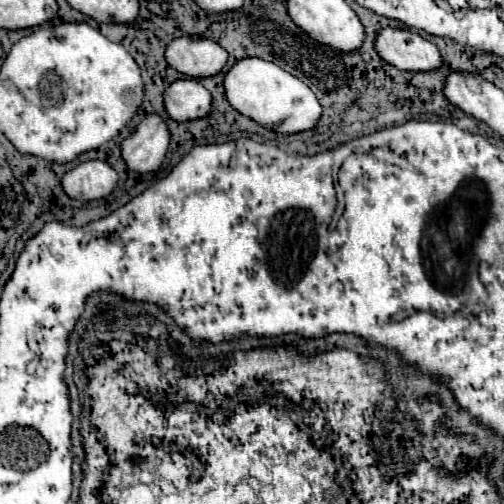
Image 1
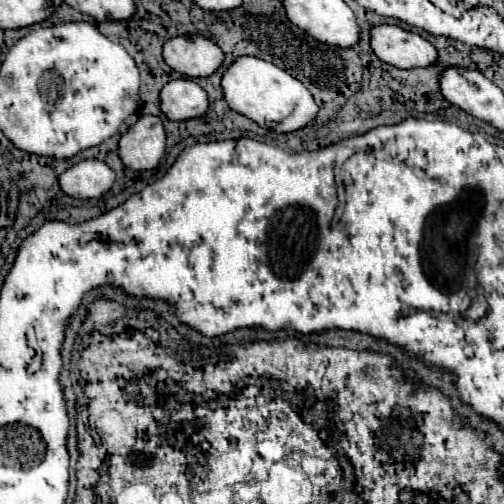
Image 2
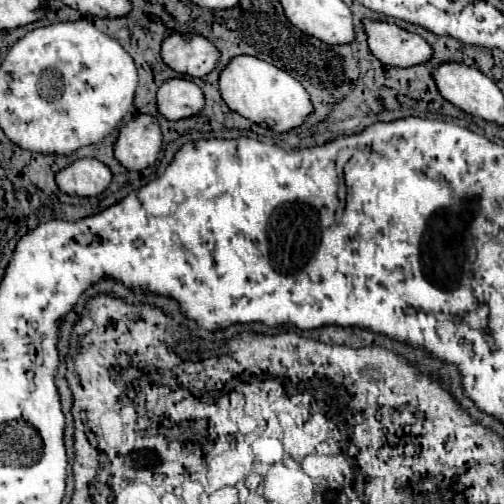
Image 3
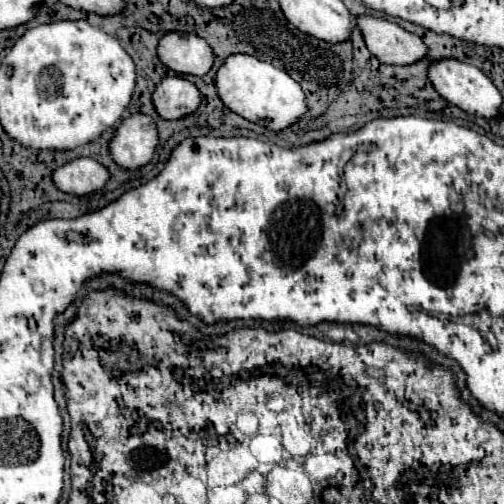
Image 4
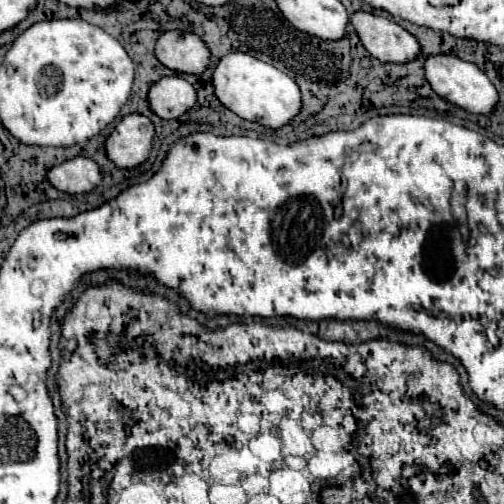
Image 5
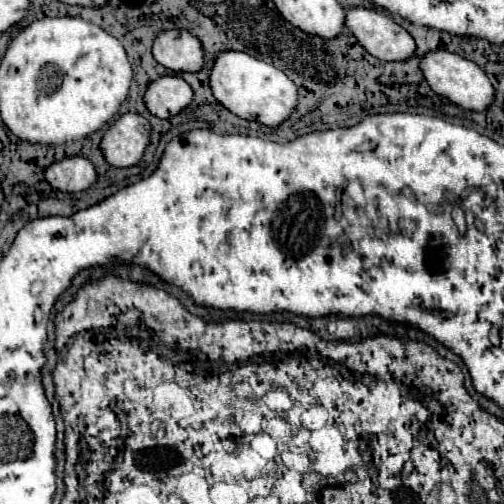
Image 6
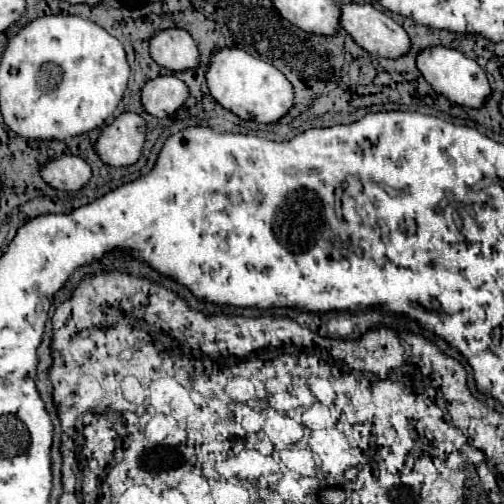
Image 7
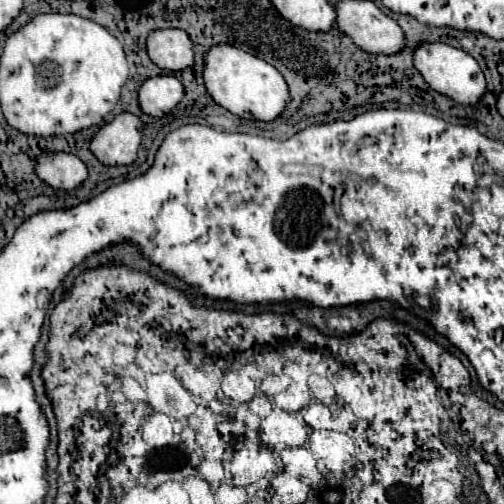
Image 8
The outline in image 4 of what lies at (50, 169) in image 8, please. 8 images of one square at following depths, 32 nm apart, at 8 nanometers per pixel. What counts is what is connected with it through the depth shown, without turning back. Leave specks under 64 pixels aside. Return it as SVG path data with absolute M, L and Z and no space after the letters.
M76 158L52 172L52 182L66 194L90 194L100 190L108 180L108 170L92 158Z

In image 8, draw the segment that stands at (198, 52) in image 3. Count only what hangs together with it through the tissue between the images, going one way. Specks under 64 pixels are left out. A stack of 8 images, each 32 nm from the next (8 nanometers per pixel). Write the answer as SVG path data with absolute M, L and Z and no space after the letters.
M154 30L146 38L146 48L150 60L162 70L178 72L194 62L192 42L184 30Z

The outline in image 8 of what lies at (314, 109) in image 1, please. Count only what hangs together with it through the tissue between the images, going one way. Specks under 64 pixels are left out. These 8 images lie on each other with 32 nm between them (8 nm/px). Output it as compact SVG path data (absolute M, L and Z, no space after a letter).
M230 44L212 46L204 56L204 86L216 104L248 120L274 120L290 100L282 74L268 62Z

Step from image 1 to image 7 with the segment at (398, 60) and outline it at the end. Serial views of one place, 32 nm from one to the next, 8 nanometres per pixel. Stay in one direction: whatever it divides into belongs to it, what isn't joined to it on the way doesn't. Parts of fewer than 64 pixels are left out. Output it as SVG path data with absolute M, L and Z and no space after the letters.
M344 2L340 4L340 26L354 38L354 42L366 52L382 58L396 58L410 50L410 38L402 26L398 26L390 16L376 10L370 2Z

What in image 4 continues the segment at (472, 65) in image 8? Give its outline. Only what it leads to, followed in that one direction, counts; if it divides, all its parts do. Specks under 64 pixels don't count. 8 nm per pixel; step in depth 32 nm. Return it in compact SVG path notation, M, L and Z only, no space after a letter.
M432 60L428 66L428 80L432 82L434 90L448 100L450 104L462 108L468 114L478 114L484 118L494 118L498 116L500 104L502 104L502 96L498 92L498 88L492 84L492 80L478 70L472 64L464 64L460 60Z

